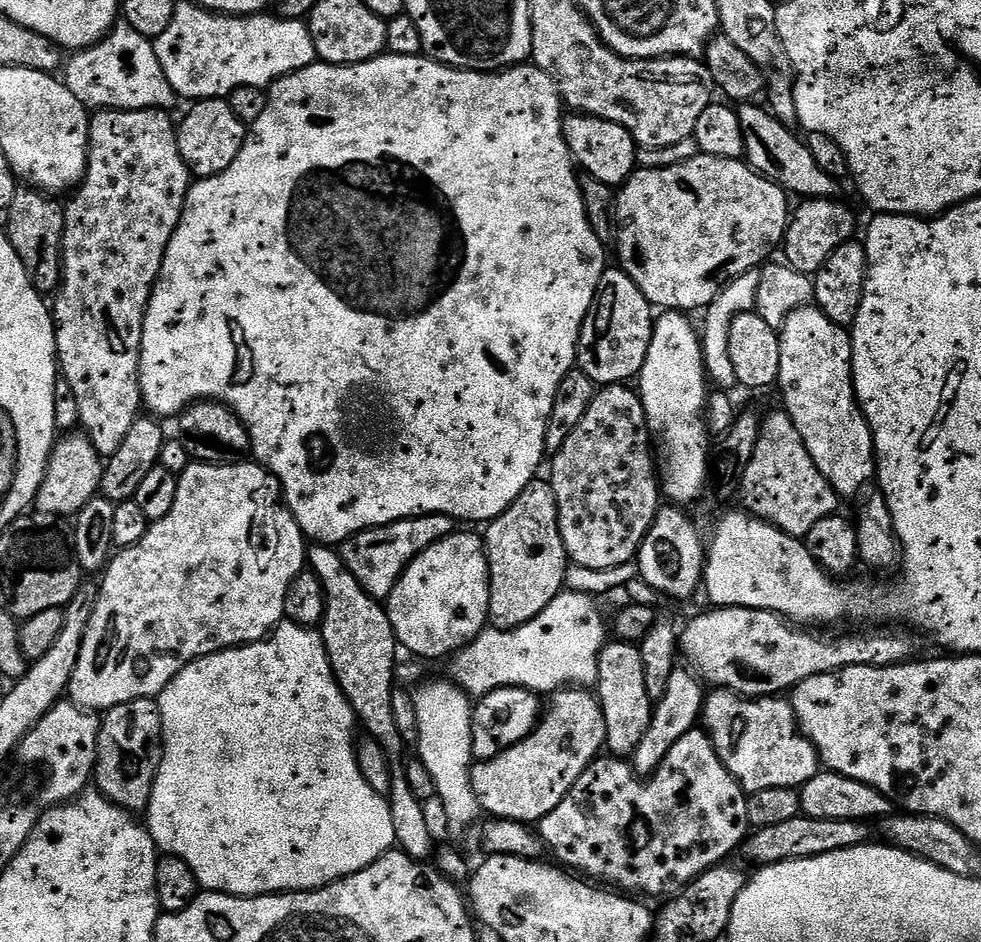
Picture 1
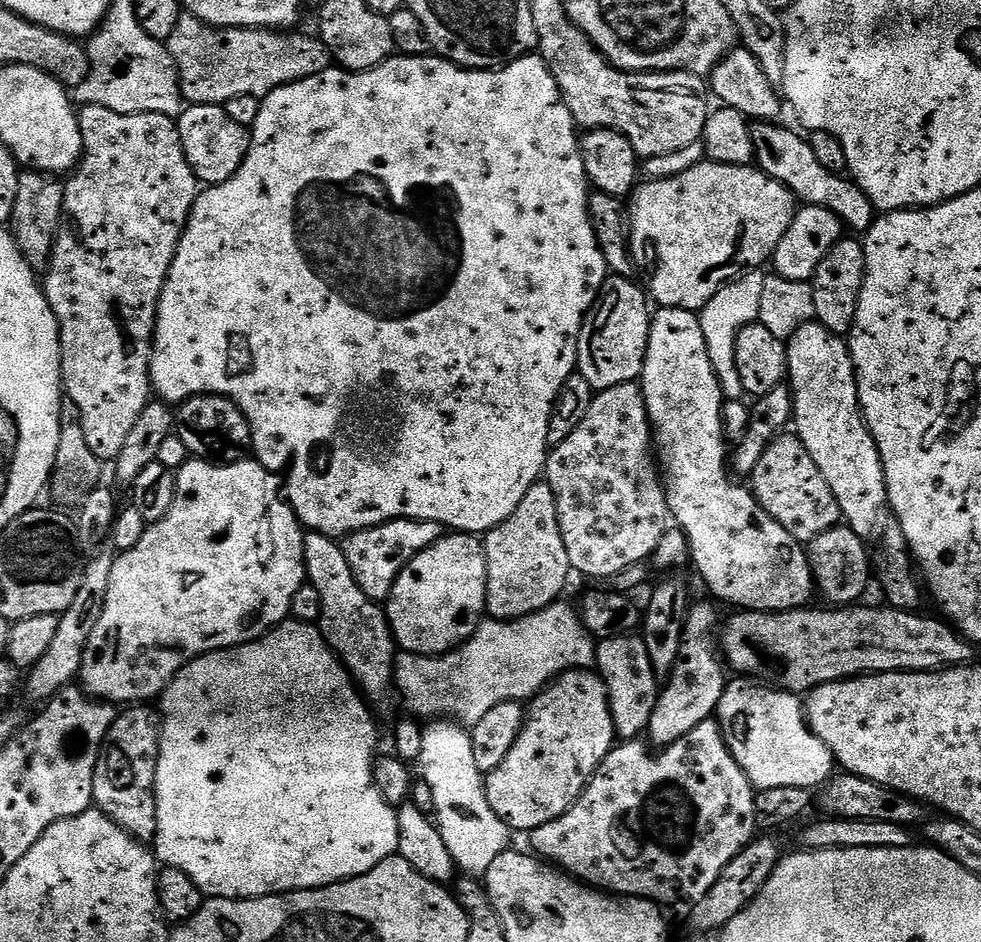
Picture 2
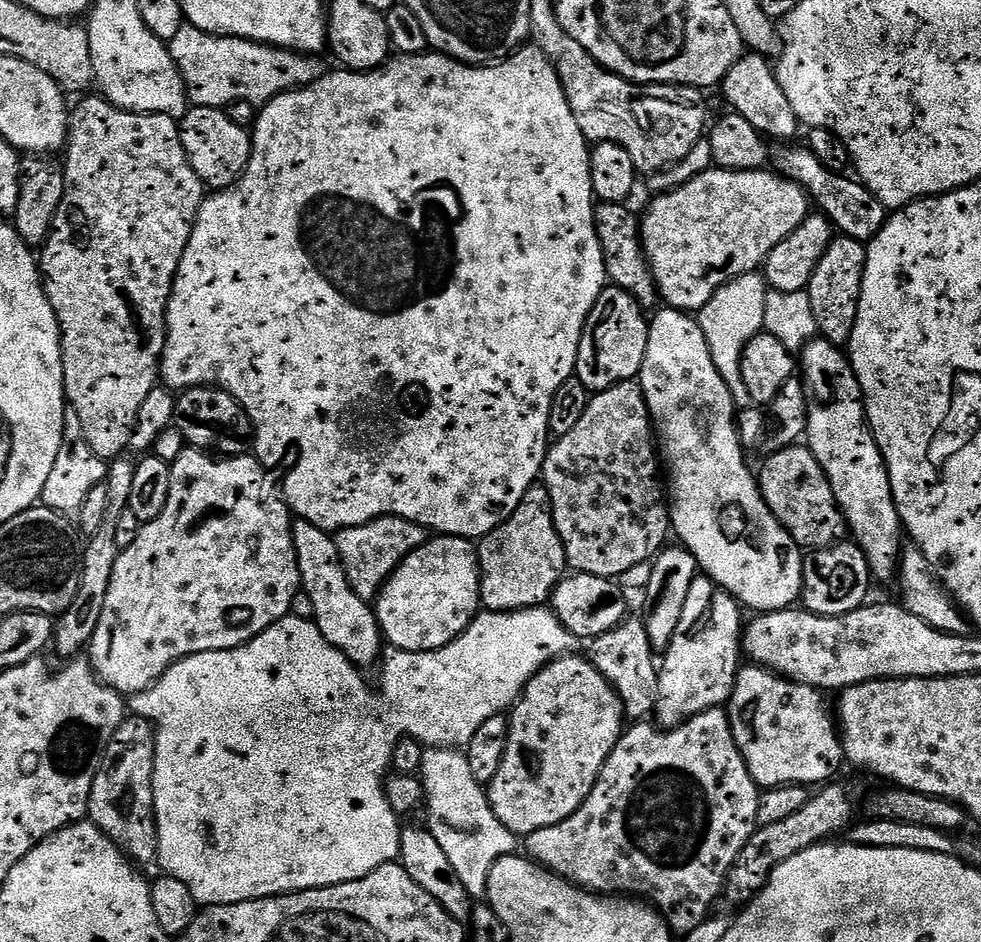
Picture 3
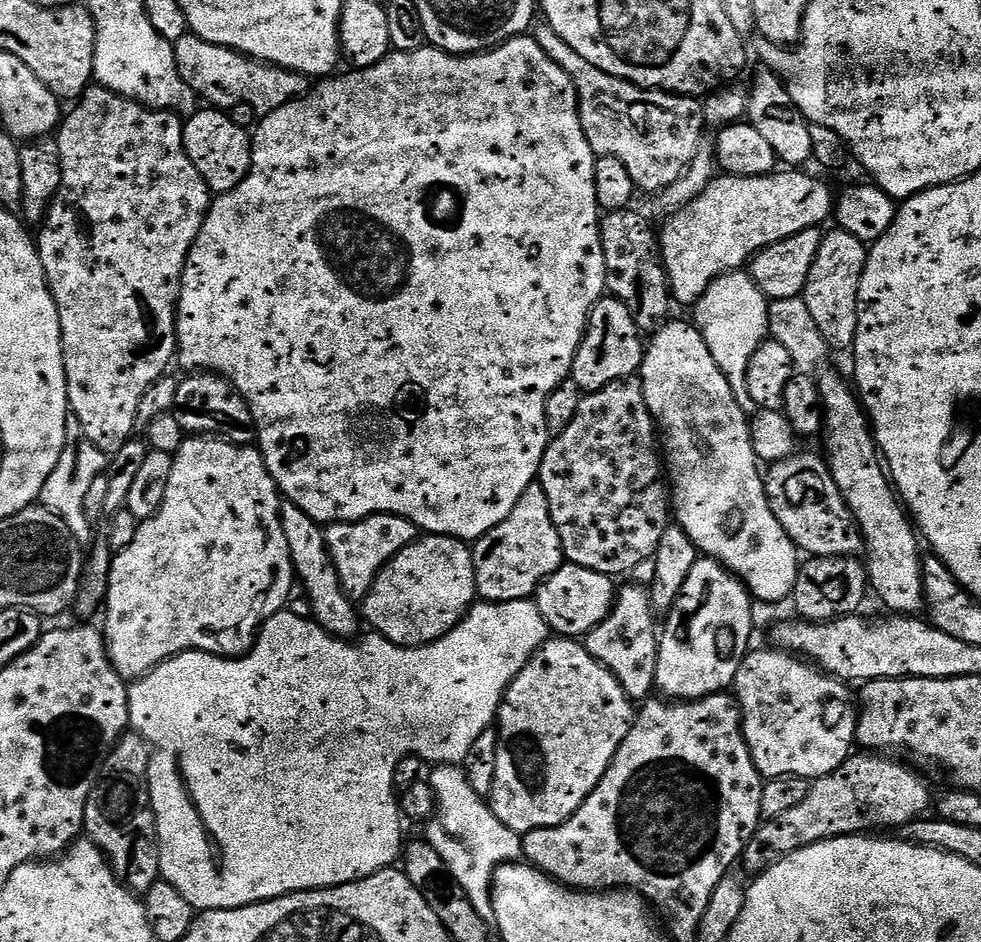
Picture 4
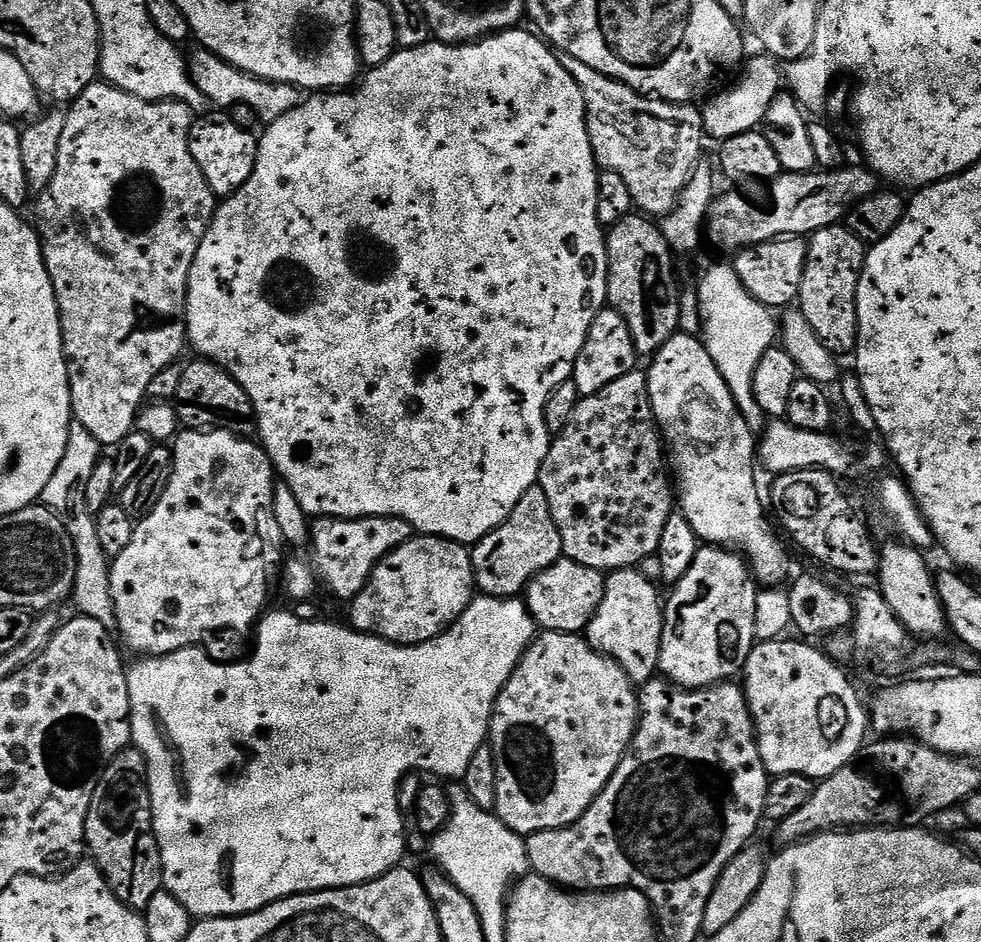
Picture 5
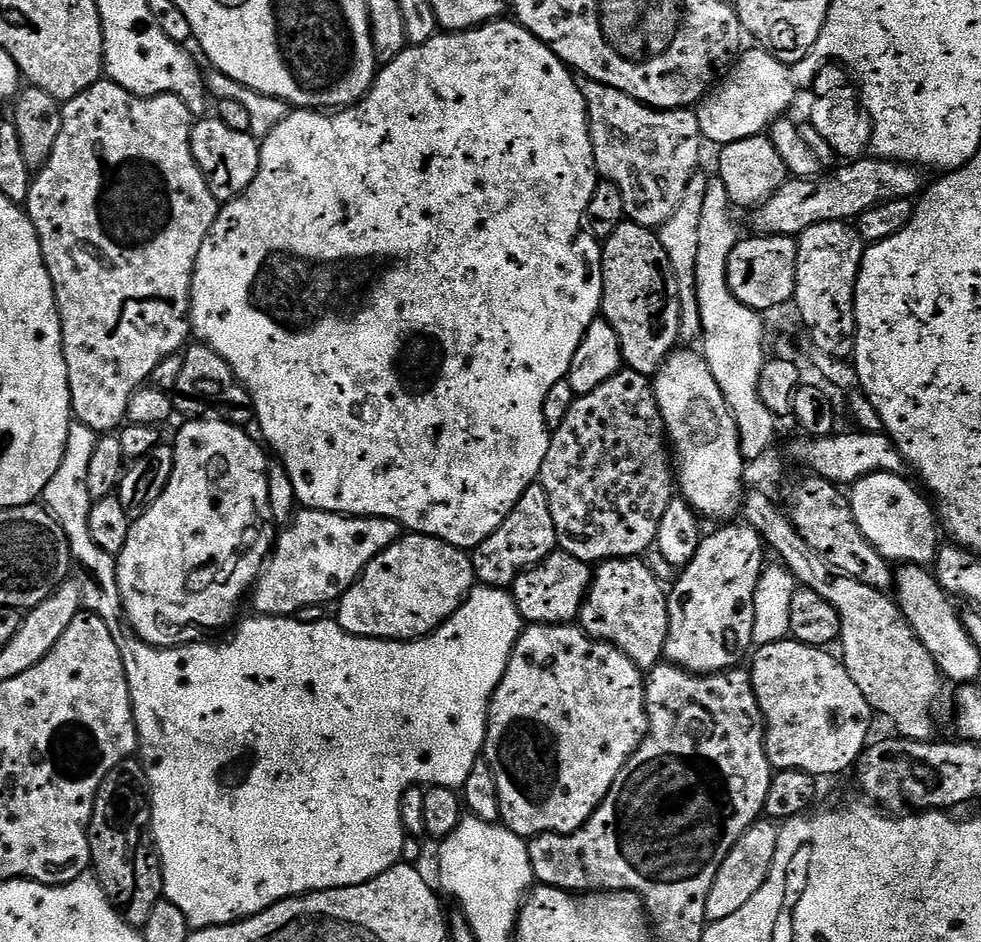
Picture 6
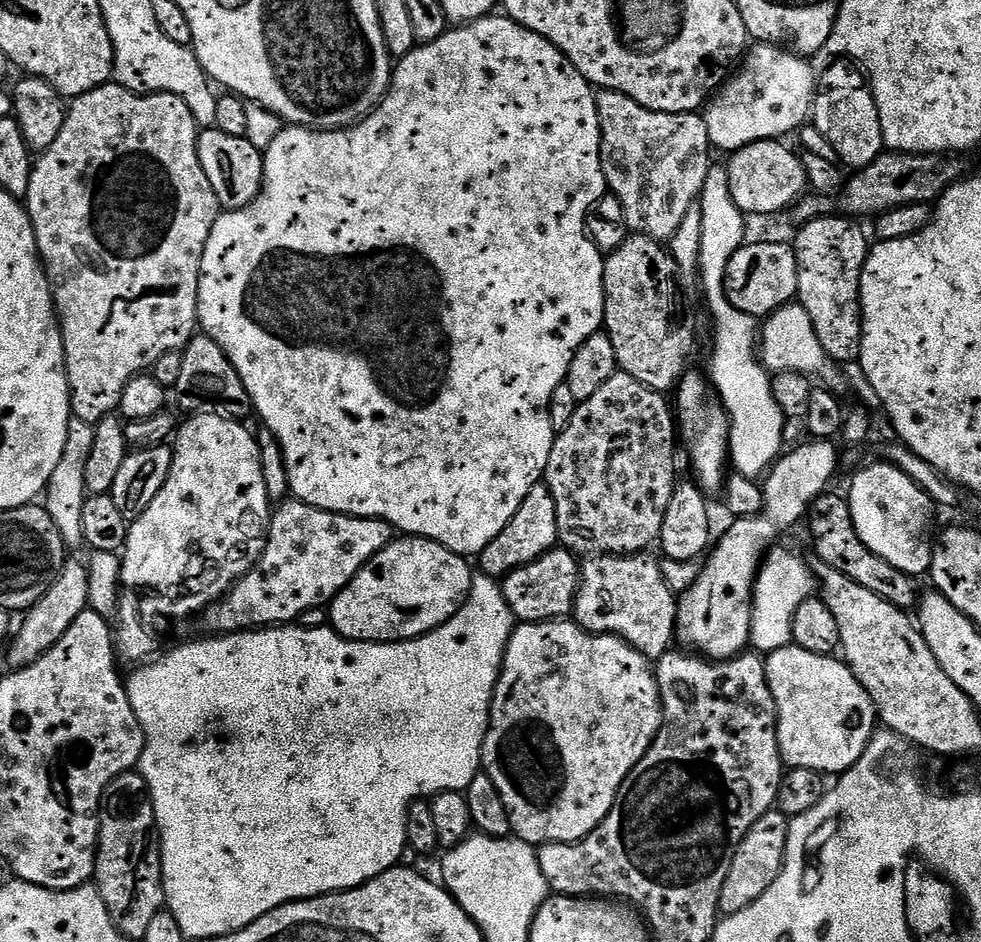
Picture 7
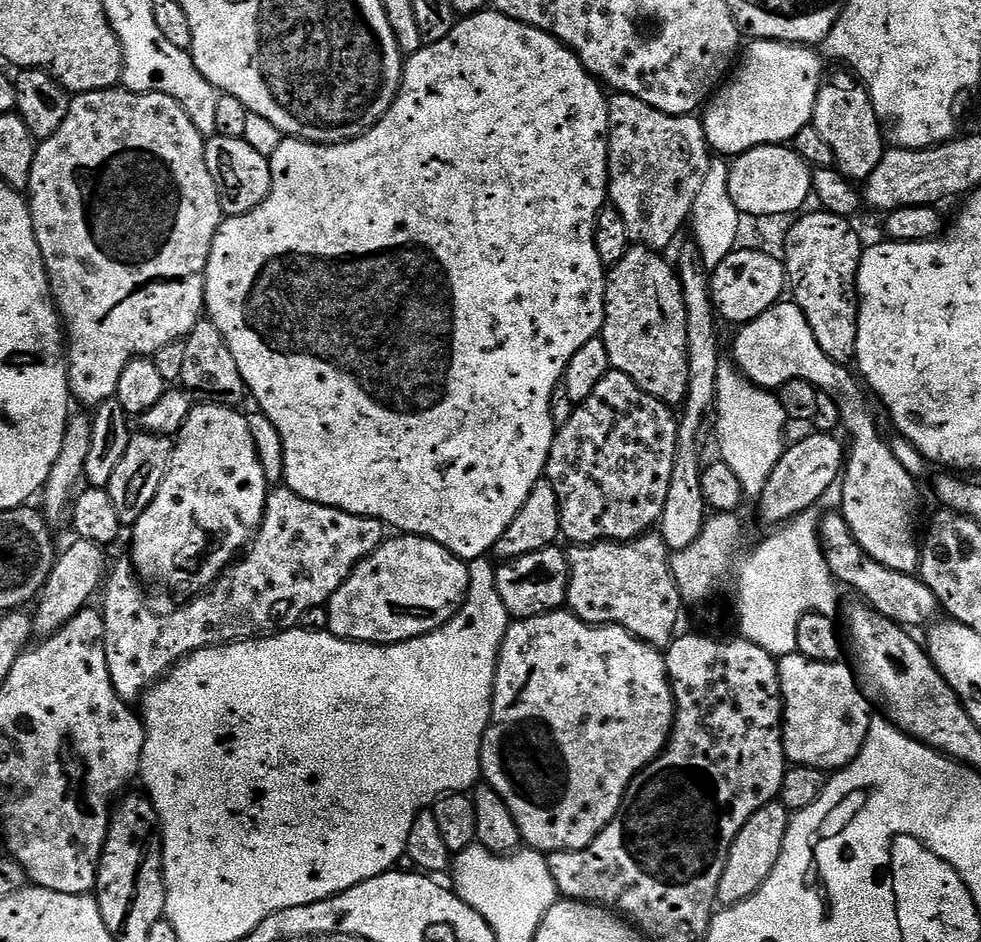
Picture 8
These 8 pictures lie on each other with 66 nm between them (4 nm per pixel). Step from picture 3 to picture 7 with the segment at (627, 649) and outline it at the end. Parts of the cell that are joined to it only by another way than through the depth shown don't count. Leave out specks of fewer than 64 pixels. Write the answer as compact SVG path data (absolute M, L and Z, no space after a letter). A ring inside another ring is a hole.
M648 554L630 556L594 556L585 559L580 573L580 589L576 595L575 623L587 632L620 636L634 650L638 650L650 662L661 660L673 647L676 634L677 593L670 590L666 578L662 578L660 560L651 560Z

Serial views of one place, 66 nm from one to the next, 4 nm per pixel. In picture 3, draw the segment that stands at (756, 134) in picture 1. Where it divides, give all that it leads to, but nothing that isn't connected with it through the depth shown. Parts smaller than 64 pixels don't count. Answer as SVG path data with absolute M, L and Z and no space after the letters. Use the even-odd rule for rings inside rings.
M776 142L770 148L770 164L779 175L785 180L793 180L805 189L816 204L821 213L832 221L832 227L837 233L849 236L855 240L871 242L876 237L878 230L882 230L885 220L888 219L890 212L870 194L870 190L865 184L861 184L859 179L851 175L831 172L818 162L818 158L806 146L792 148L791 143Z

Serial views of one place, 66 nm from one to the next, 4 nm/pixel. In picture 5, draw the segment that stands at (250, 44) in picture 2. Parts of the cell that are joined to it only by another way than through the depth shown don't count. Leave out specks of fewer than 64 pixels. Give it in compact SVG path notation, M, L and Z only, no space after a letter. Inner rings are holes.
M199 51L187 57L188 72L192 75L194 86L202 90L209 105L216 107L217 104L220 107L217 109L231 110L235 104L245 104L255 110L259 123L267 126L282 118L282 114L290 114L290 110L297 108L306 99L301 89L289 84L276 84L273 80L259 80L249 72L243 72L230 62L226 62L215 52Z

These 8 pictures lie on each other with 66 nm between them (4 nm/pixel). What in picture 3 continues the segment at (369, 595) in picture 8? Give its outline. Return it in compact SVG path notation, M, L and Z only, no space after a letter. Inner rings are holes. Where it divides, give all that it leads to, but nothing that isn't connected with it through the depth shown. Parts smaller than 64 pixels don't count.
M433 535L418 550L411 552L411 554L392 571L390 578L384 583L384 587L380 589L380 594L374 601L374 607L376 617L380 623L380 633L382 633L385 641L387 641L392 648L401 648L404 652L433 652L442 646L446 646L450 642L454 642L454 638L461 636L464 631L472 625L472 620L482 608L480 603L480 554L477 545L473 543L473 541L462 538L461 536Z

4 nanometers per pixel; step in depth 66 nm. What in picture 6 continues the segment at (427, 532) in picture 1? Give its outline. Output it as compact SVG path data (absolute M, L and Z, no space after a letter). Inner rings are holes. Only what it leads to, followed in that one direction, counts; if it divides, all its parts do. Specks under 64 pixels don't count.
M304 508L297 511L292 523L283 529L284 532L275 537L272 554L260 577L250 589L252 612L257 616L287 616L295 617L298 610L304 606L321 604L330 605L339 601L340 597L354 586L356 579L370 566L378 554L382 554L402 535L402 525L396 520L382 518L381 516L342 516L339 512L323 512L317 508Z

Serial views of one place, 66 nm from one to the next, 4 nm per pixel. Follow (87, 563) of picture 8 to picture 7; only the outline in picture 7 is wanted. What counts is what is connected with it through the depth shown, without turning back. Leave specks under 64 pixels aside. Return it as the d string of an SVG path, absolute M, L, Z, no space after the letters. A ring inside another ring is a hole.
M65 559L64 569L46 590L46 594L42 594L39 602L23 613L24 621L21 624L19 621L14 635L7 645L7 647L9 646L9 665L7 667L15 670L38 662L38 658L42 658L42 654L46 654L46 650L54 647L58 638L62 638L62 634L66 634L66 630L70 630L70 626L74 626L74 618L78 618L78 614L82 614L88 608L89 594L90 578L88 577L87 563L83 559Z

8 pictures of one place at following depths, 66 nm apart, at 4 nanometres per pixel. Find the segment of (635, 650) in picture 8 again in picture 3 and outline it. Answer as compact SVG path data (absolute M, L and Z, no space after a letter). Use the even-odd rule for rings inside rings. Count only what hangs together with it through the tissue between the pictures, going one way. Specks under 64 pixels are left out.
M576 655L550 660L541 672L530 678L518 701L520 721L509 723L508 741L498 774L494 774L492 783L486 788L494 814L520 838L531 832L543 833L546 826L560 824L579 810L585 798L592 793L606 758L610 758L616 741L626 728L624 704L616 691L591 660Z

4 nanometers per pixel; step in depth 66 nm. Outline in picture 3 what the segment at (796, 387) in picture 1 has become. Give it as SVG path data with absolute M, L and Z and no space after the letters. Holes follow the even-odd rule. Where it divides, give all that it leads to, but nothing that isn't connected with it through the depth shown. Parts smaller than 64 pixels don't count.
M815 338L809 341L799 353L798 368L802 373L804 388L808 391L808 398L811 401L808 406L806 447L812 451L814 458L818 458L818 466L822 466L830 482L830 490L834 490L834 498L844 515L847 531L854 543L866 554L866 562L872 571L873 581L895 581L900 567L902 525L890 486L888 464L882 458L882 450L871 428L868 427L864 415L864 395L852 369L852 362L848 359L843 347L823 338Z

